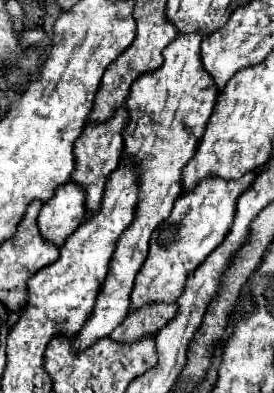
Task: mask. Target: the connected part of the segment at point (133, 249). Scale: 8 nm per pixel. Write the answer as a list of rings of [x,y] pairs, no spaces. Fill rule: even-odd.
[[[202,32],[178,34],[178,38],[162,52],[164,64],[154,72],[142,74],[130,88],[130,96],[126,100],[126,106],[130,108],[130,128],[126,128],[124,154],[130,152],[132,156],[138,156],[140,164],[142,180],[138,212],[134,216],[134,224],[130,224],[130,228],[122,234],[122,240],[118,240],[114,260],[110,262],[110,276],[106,276],[106,284],[102,284],[102,296],[98,296],[98,304],[94,306],[90,320],[78,332],[76,348],[84,348],[102,336],[110,336],[112,330],[128,316],[130,292],[134,288],[134,278],[148,256],[150,234],[170,216],[176,198],[182,194],[182,168],[190,158],[194,158],[218,98],[214,78],[206,72],[206,68],[202,68],[202,38]]]

